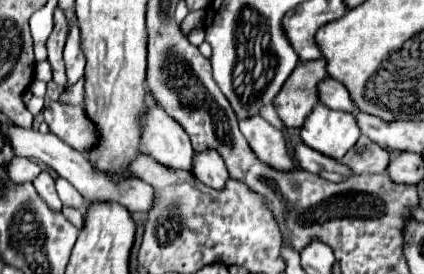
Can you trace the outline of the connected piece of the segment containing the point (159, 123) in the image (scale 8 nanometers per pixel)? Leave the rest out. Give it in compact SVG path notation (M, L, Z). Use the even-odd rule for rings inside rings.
M146 94L146 124L142 124L142 152L152 156L164 166L190 170L192 166L192 144L186 130L168 116L162 106Z

